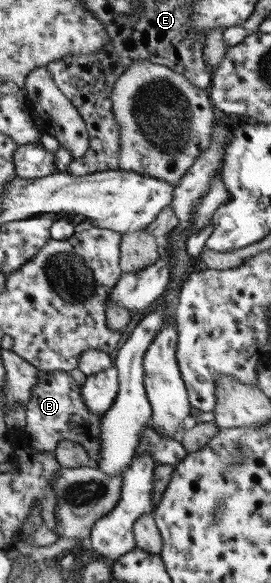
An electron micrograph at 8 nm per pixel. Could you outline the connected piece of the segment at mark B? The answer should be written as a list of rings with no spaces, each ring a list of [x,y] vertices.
[[[41,371],[37,373],[36,383],[32,386],[31,394],[24,405],[25,425],[20,434],[26,437],[33,448],[38,451],[52,452],[55,445],[62,440],[79,443],[85,450],[89,459],[88,465],[92,468],[99,465],[99,435],[100,414],[93,414],[82,401],[79,386],[74,383],[72,376],[64,371]]]

